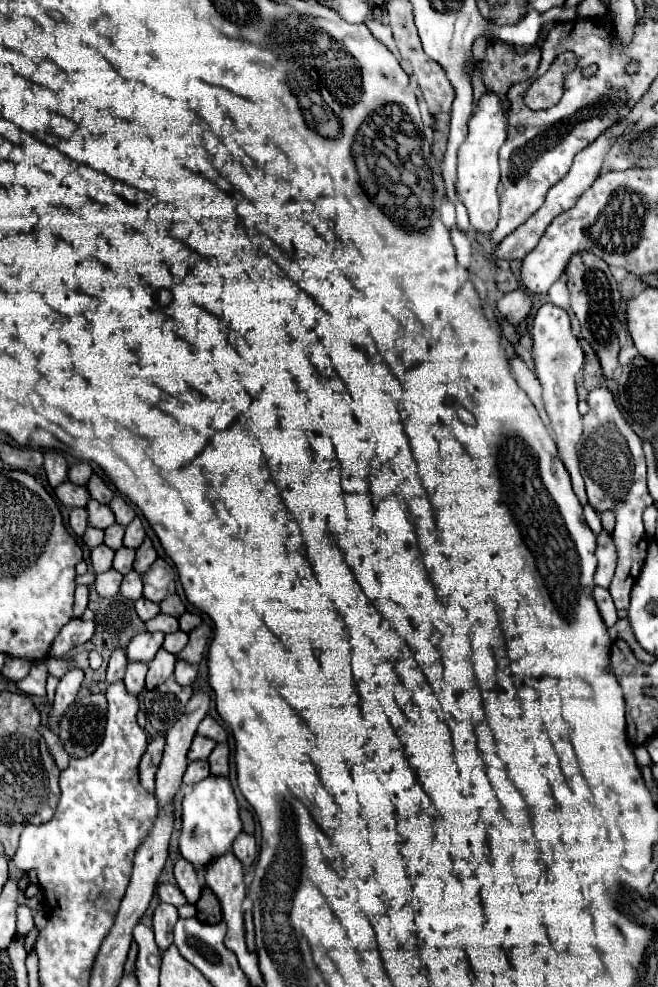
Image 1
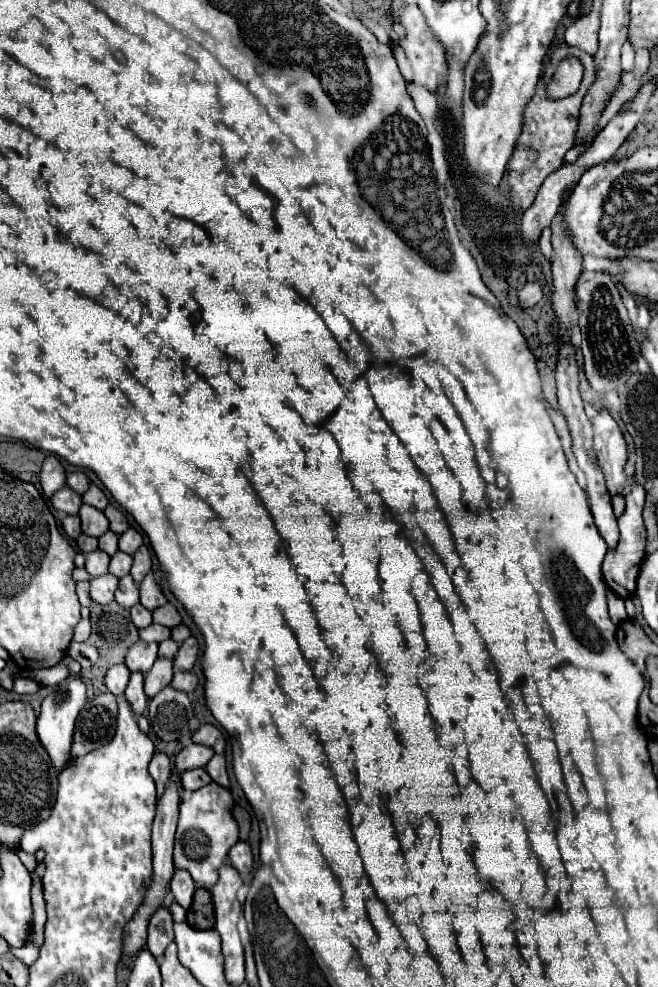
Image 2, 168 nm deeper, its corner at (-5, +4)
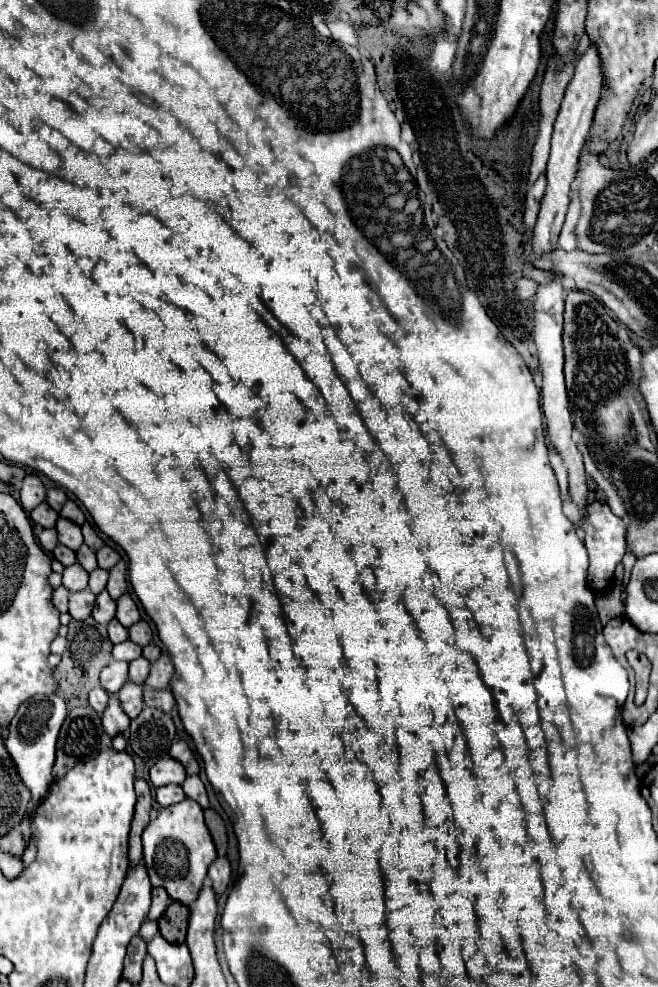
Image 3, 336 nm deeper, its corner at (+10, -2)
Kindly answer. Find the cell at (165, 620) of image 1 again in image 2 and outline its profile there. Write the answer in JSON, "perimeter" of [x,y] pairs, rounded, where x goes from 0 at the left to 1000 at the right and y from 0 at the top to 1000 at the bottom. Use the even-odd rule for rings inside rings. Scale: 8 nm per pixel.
{"perimeter":[[[226,633],[223,637],[217,637],[217,639],[211,639],[211,647],[214,649],[220,649],[220,651],[245,651],[245,649],[251,649],[254,645],[260,643],[260,637],[254,637],[254,635],[242,635],[242,633]]]}

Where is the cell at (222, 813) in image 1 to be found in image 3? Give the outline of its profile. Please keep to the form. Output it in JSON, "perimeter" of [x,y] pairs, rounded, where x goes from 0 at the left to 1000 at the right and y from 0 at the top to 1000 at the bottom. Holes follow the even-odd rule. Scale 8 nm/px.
{"perimeter":[[[280,810],[261,818],[249,818],[240,824],[240,828],[231,830],[228,836],[219,840],[216,856],[219,856],[219,870],[231,897],[249,899],[264,913],[274,913],[280,917],[298,913],[313,893],[313,887],[322,891],[322,899],[331,907],[340,905],[350,895],[353,878],[343,868],[328,870],[328,858],[310,834],[310,820],[304,820],[304,816],[298,816],[298,812],[292,810]]]}

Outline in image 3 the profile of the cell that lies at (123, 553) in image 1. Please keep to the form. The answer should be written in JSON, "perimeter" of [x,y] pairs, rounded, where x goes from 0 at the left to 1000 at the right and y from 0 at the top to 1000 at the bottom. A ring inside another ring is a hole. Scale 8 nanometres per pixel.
{"perimeter":[[[143,576],[140,581],[137,581],[137,591],[134,591],[134,597],[140,599],[140,601],[152,601],[152,599],[158,599],[161,597],[161,589],[164,589],[164,579],[161,576]]]}

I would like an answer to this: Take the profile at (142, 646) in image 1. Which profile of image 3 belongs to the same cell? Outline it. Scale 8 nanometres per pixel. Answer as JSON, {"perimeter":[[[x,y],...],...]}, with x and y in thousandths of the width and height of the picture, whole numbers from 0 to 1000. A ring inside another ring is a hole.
{"perimeter":[[[170,670],[152,682],[152,694],[167,704],[179,702],[191,690],[195,690],[195,672],[191,670]]]}

